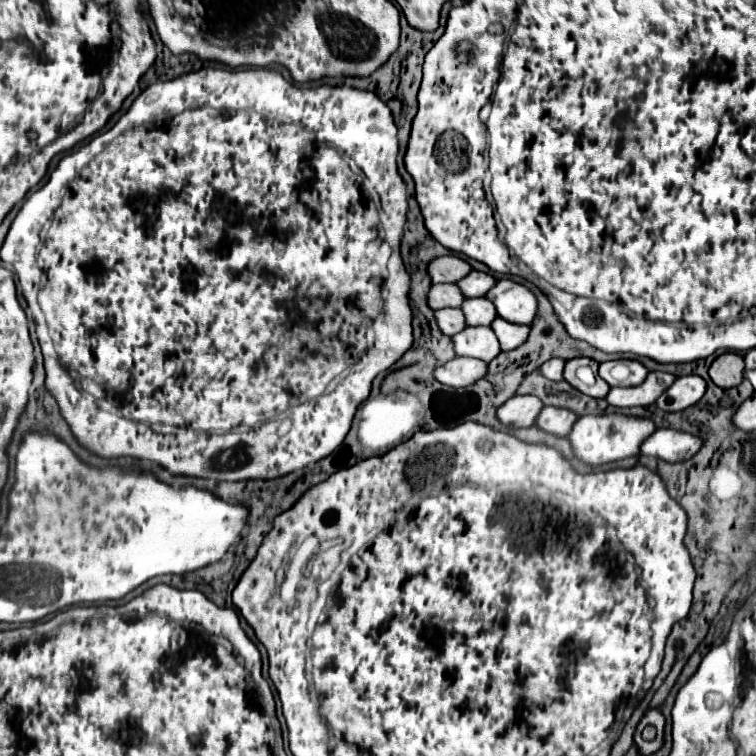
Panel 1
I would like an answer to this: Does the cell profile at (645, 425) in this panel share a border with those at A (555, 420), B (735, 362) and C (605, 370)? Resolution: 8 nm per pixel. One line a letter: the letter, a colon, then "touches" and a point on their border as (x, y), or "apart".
A: touches (572, 426)
B: apart
C: apart

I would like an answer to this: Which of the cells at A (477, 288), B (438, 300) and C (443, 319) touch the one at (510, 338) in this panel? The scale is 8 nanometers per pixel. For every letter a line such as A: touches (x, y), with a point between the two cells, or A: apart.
A: apart
B: apart
C: apart

